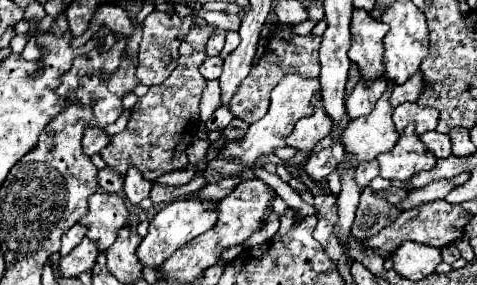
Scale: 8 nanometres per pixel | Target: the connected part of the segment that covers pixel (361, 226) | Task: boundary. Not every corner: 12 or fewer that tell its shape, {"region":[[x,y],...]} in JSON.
{"region":[[365,186],[351,234],[375,236],[401,210]]}

